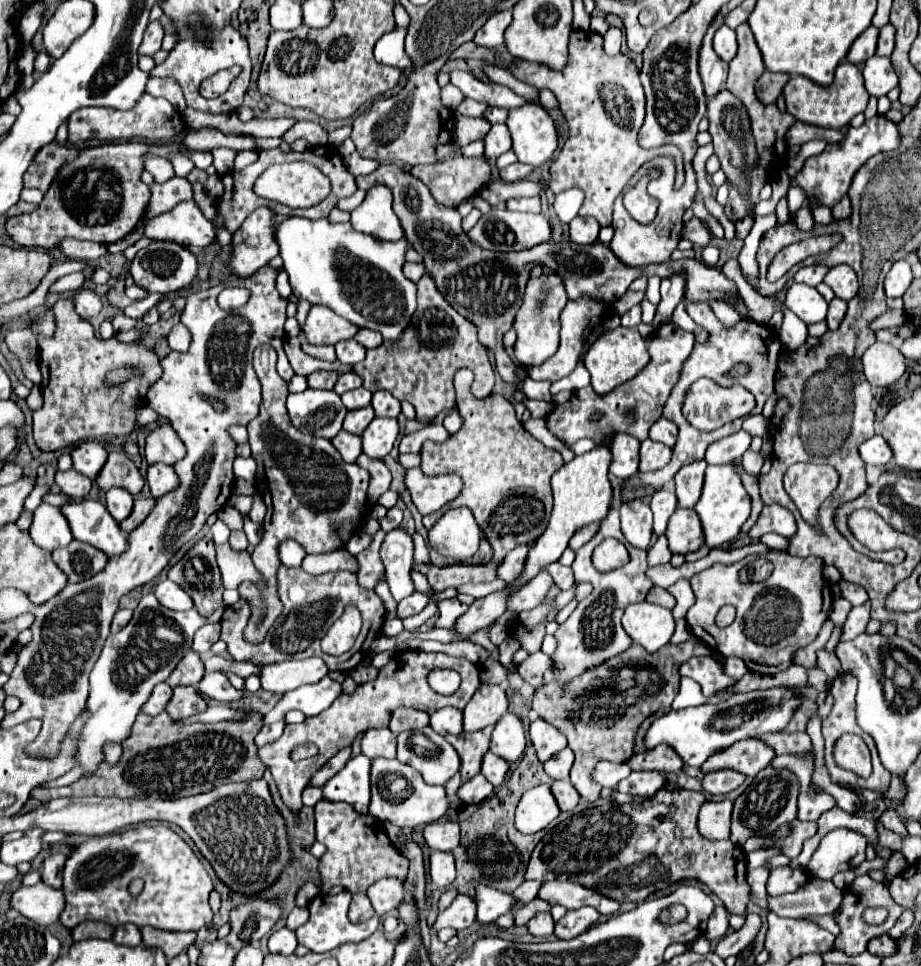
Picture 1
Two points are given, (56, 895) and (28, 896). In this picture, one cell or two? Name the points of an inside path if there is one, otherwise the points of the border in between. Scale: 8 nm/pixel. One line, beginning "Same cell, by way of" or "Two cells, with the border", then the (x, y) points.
Same cell, by way of (42, 893)

